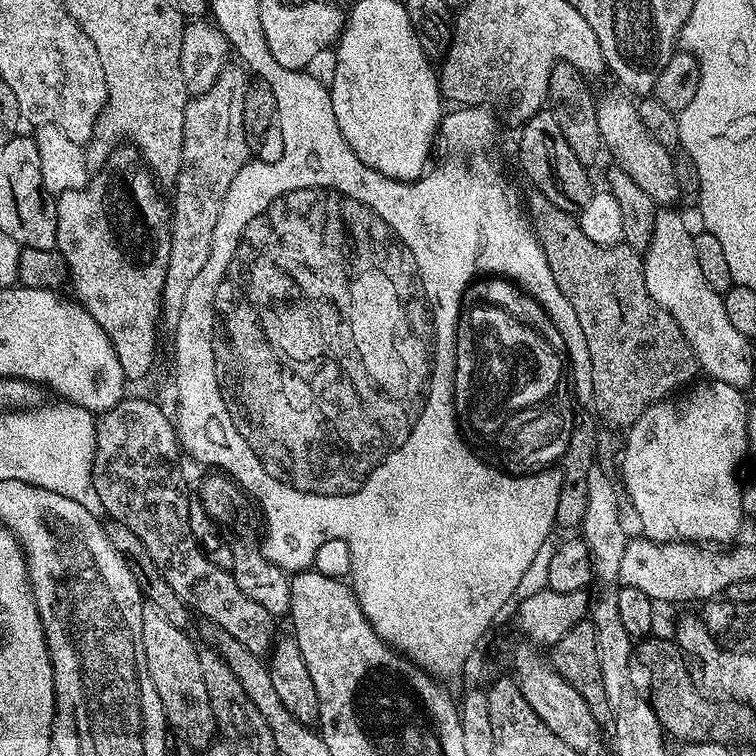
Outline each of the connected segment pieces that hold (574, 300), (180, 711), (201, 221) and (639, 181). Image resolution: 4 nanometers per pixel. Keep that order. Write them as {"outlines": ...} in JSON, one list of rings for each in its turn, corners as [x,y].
{"outlines":[[[[532,190],[529,193],[526,212],[531,227],[546,254],[546,262],[550,262],[550,274],[554,274],[554,282],[558,282],[558,290],[566,294],[572,312],[578,314],[578,322],[586,334],[586,346],[590,346],[592,400],[600,411],[599,419],[627,430],[652,404],[669,399],[677,390],[691,385],[697,379],[698,365],[694,350],[690,342],[686,342],[678,322],[674,322],[674,318],[670,318],[670,314],[662,310],[654,298],[650,298],[650,290],[646,290],[641,253],[635,252],[629,244],[623,242],[607,245],[587,236],[573,213],[558,210],[558,206],[551,204],[541,192]]],[[[157,604],[142,606],[142,646],[150,682],[158,690],[167,727],[181,736],[183,743],[193,750],[203,750],[217,739],[218,729],[214,710],[210,710],[210,694],[202,682],[200,648],[183,628],[174,626]]],[[[229,66],[218,82],[206,90],[206,94],[191,97],[186,106],[182,122],[182,164],[174,185],[176,193],[172,202],[170,200],[172,237],[162,301],[162,324],[168,330],[178,326],[182,306],[186,302],[186,290],[190,290],[194,278],[198,278],[198,270],[206,266],[206,258],[210,258],[214,226],[218,226],[218,214],[222,214],[226,190],[230,190],[230,182],[234,182],[238,170],[242,170],[242,166],[250,160],[242,122],[242,105],[248,82],[249,77],[243,67]]],[[[600,96],[596,105],[598,114],[598,130],[600,131],[601,145],[613,156],[615,163],[634,183],[641,188],[657,206],[672,206],[680,200],[678,178],[674,175],[676,161],[673,153],[662,142],[654,142],[650,130],[642,126],[642,118],[638,118],[638,110],[633,101],[624,96]]]]}

